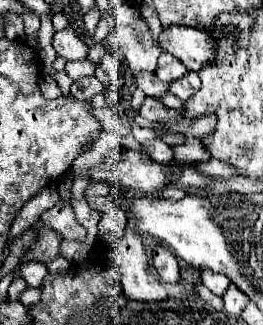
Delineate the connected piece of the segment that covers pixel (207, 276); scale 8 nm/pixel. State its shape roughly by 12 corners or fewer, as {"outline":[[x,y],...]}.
{"outline":[[203,269],[203,285],[223,297],[231,285],[229,277]]}

